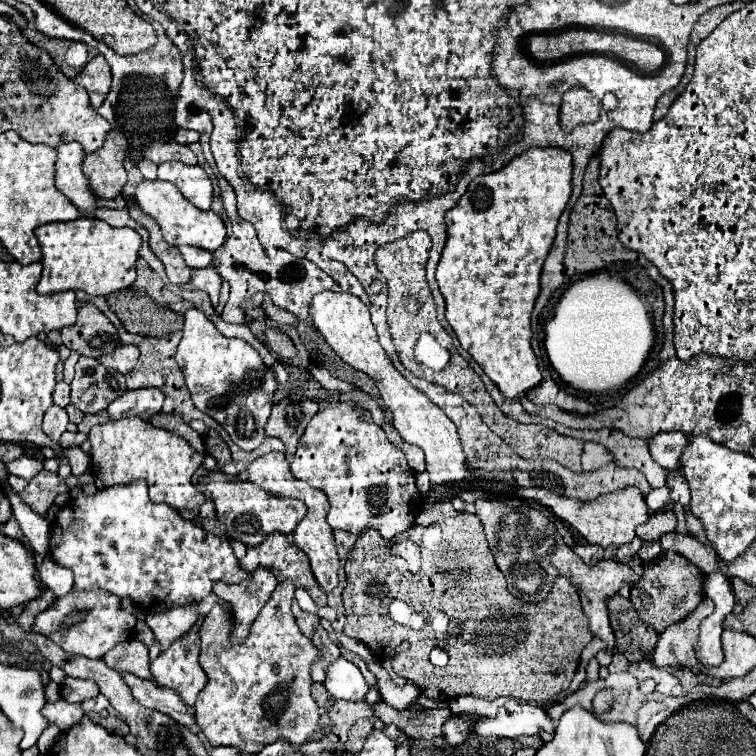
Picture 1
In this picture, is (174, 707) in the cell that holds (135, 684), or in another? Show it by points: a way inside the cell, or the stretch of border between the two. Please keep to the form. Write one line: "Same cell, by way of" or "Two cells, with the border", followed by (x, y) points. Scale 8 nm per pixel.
Same cell, by way of (155, 693)

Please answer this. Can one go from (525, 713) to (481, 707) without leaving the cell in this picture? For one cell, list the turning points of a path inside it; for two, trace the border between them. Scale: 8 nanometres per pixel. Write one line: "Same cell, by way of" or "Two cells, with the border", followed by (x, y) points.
Two cells, with the border (477, 718), (495, 718), (497, 716), (498, 709), (502, 708), (505, 705), (506, 698)

